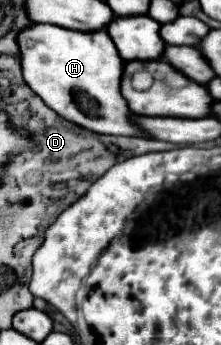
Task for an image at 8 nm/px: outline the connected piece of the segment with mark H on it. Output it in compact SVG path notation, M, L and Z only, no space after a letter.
M32 25L24 29L18 35L20 45L20 57L22 57L22 71L24 81L54 109L62 119L68 119L70 123L76 123L84 129L90 129L100 135L124 135L124 137L146 137L150 139L150 133L146 133L132 117L132 111L120 91L122 73L124 73L124 59L116 51L116 45L112 43L110 35L106 31L98 33L74 33L56 25Z

